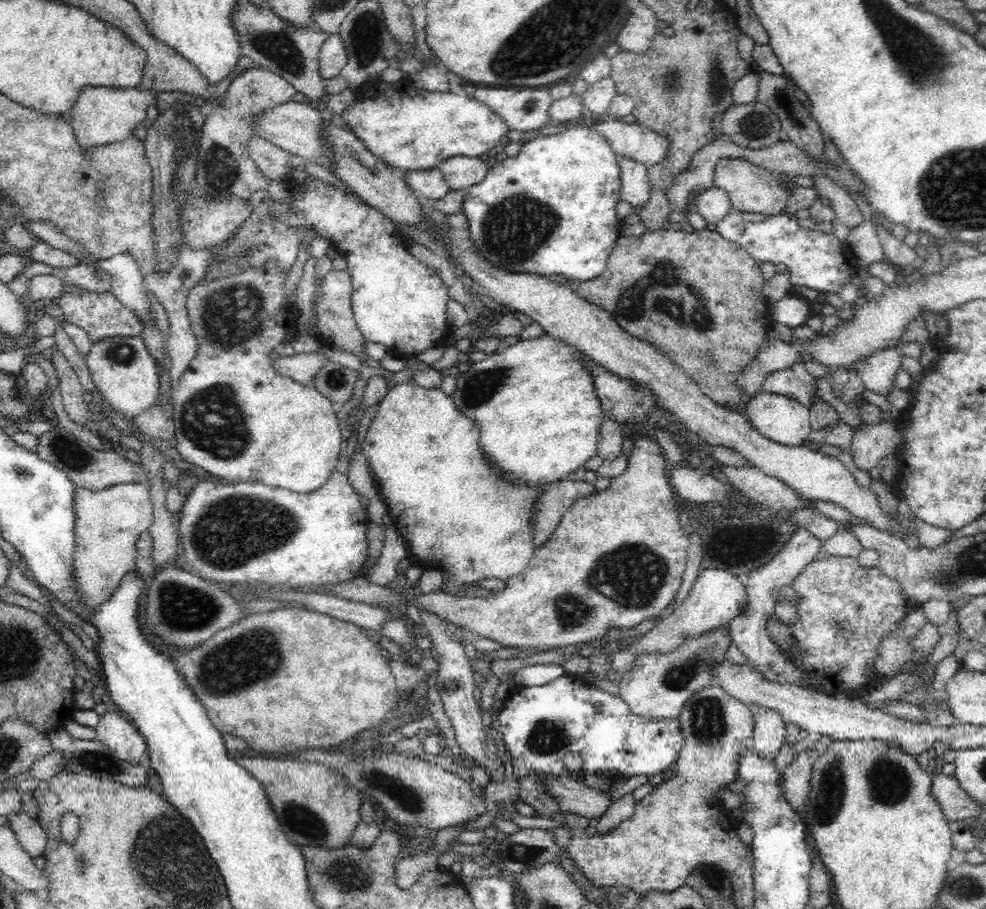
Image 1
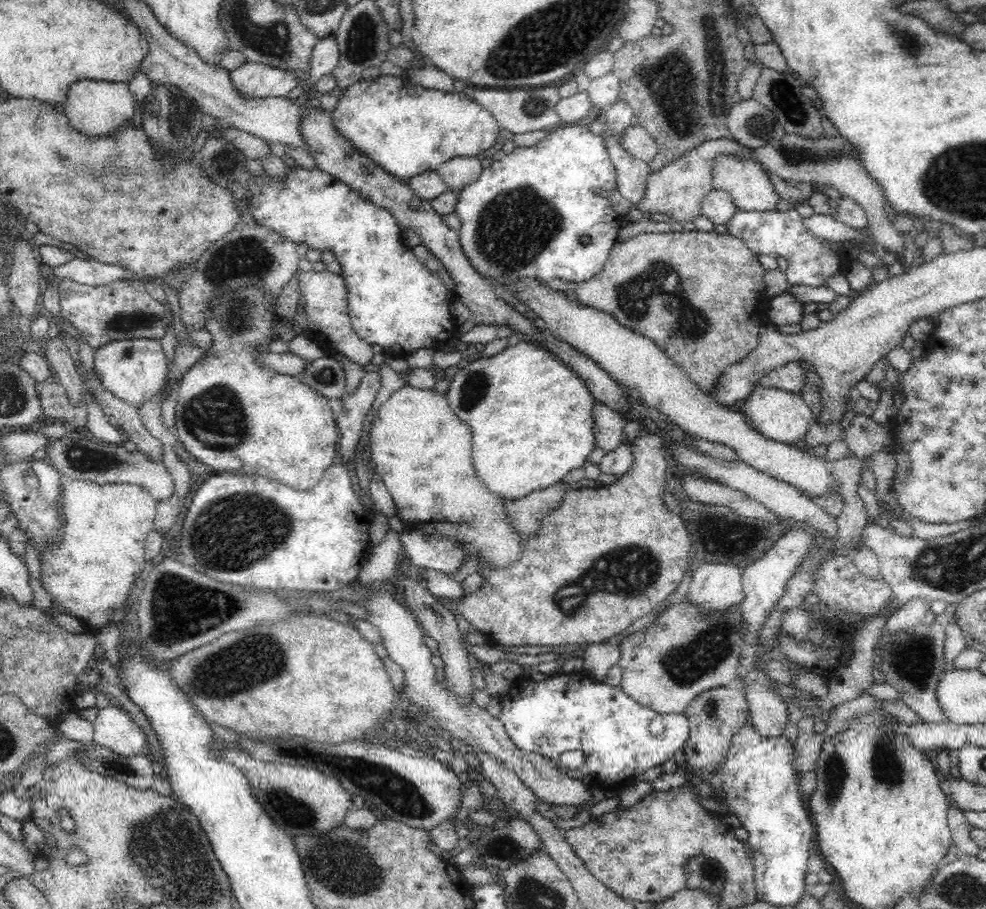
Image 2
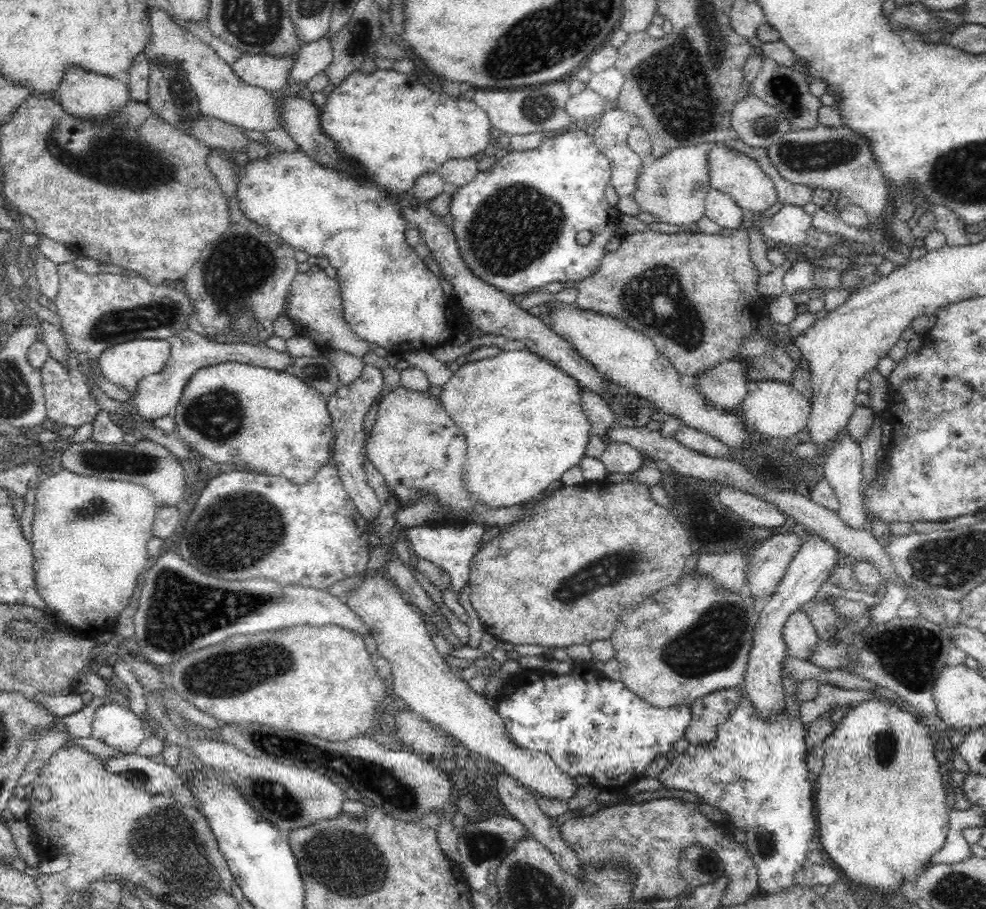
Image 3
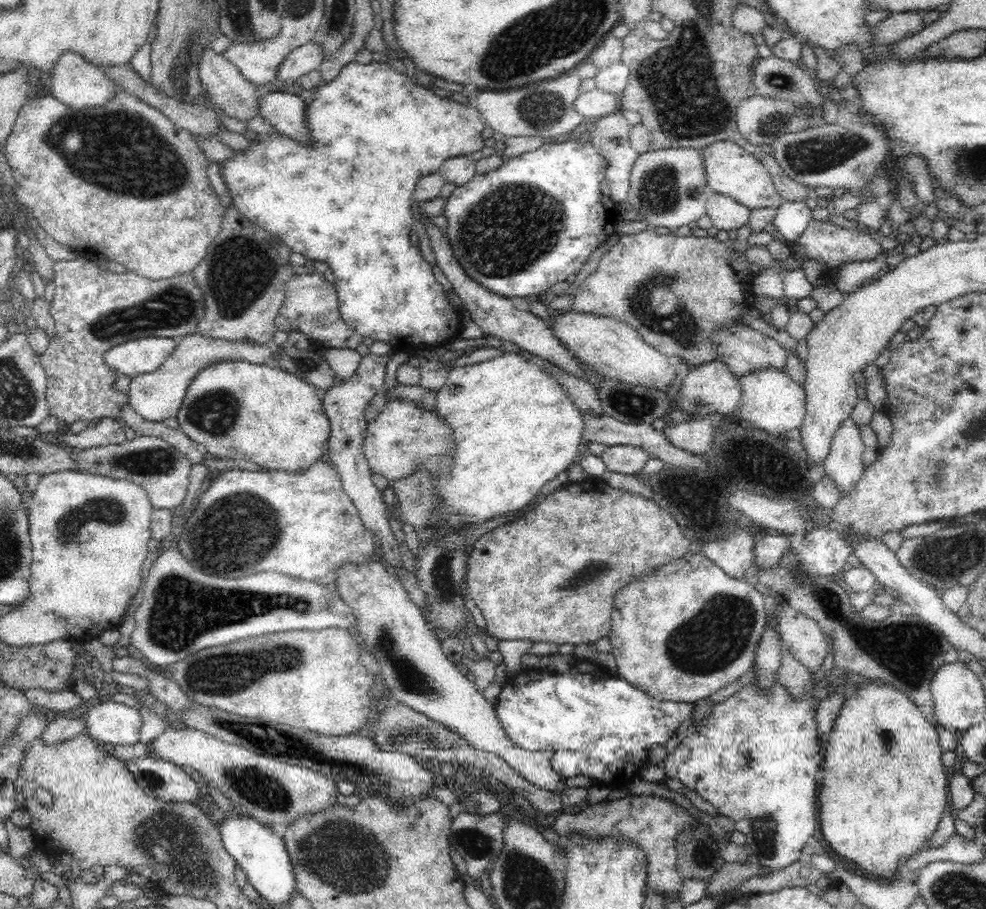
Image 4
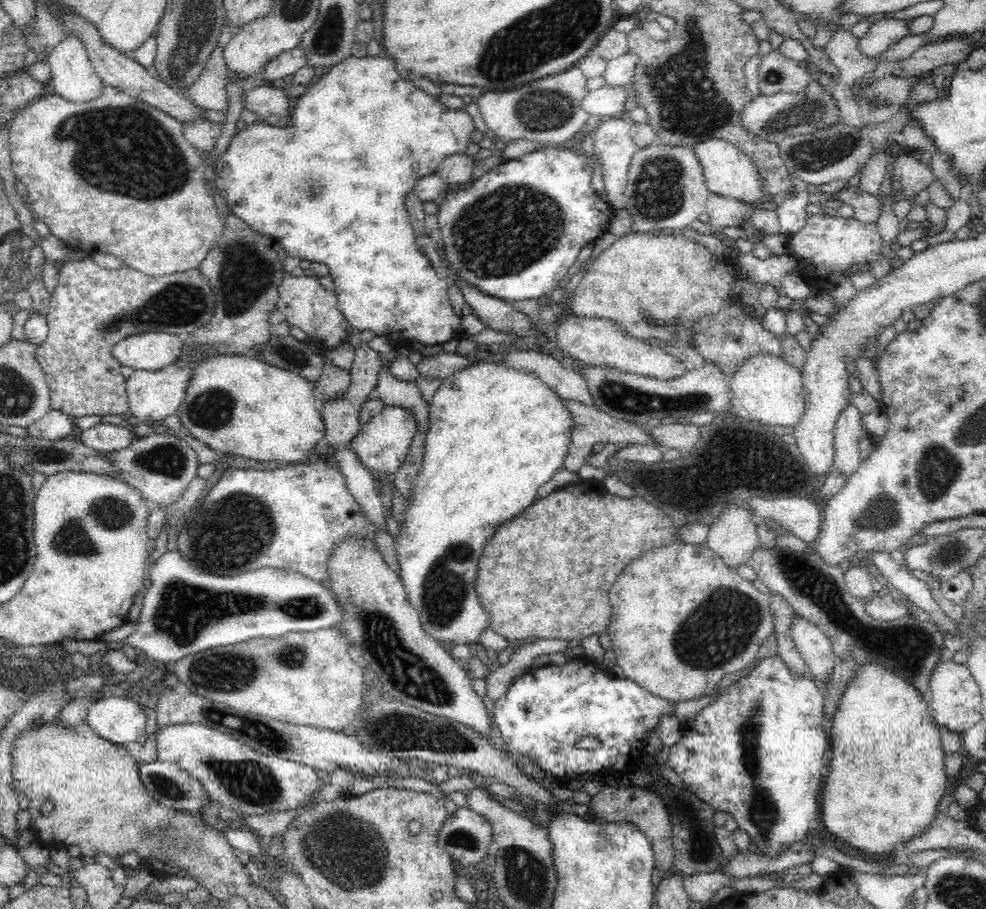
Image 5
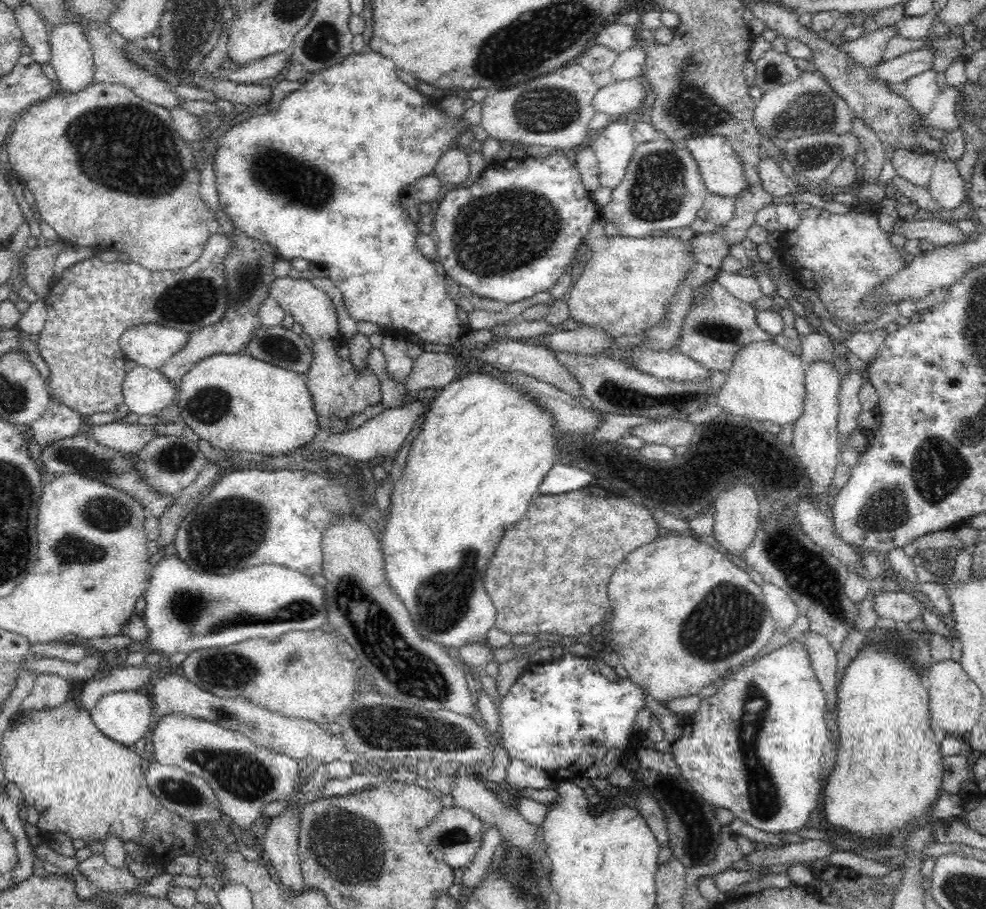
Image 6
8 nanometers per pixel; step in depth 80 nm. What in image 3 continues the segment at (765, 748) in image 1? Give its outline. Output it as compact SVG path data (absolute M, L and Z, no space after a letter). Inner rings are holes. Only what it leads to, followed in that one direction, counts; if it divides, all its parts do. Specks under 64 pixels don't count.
M806 533L804 546L794 556L788 565L781 583L777 586L776 594L768 600L763 610L758 614L758 621L754 634L752 634L752 646L747 660L747 670L743 679L742 688L750 699L756 715L762 717L762 721L773 721L778 715L785 712L785 695L783 678L781 673L781 660L786 656L786 643L783 639L783 626L789 614L802 611L803 606L814 599L816 592L830 572L836 566L838 552L828 542L817 535Z

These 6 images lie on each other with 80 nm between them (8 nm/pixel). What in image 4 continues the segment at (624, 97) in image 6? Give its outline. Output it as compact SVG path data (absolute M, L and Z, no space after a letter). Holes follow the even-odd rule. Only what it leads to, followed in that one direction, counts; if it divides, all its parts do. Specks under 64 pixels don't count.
M594 87L592 90L584 92L584 94L579 94L576 100L572 102L572 105L584 120L592 123L600 117L621 111L619 98L620 94L606 93L598 87Z

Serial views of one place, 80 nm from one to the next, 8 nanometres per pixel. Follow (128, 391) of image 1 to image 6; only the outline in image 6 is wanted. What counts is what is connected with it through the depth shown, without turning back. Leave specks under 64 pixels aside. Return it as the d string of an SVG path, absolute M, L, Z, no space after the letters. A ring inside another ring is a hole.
M138 325L126 330L118 345L126 360L150 370L160 369L188 340L183 330L168 329L162 325Z

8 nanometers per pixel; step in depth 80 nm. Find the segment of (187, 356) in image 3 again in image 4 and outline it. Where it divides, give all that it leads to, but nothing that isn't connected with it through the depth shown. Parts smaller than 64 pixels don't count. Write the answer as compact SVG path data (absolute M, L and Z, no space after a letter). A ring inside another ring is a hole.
M198 331L182 336L175 342L172 354L160 365L158 370L148 374L139 374L131 380L129 404L139 416L151 422L161 422L170 416L176 417L183 404L186 390L192 379L207 366L219 362L246 361L251 365L267 367L268 361L275 361L277 354L266 344L226 341L208 338Z

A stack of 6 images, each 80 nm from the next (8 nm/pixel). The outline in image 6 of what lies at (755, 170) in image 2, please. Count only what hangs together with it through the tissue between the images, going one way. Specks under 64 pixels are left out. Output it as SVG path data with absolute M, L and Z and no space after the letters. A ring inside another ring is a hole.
M699 136L685 141L698 163L708 193L736 197L750 190L744 162L733 144L722 136Z

